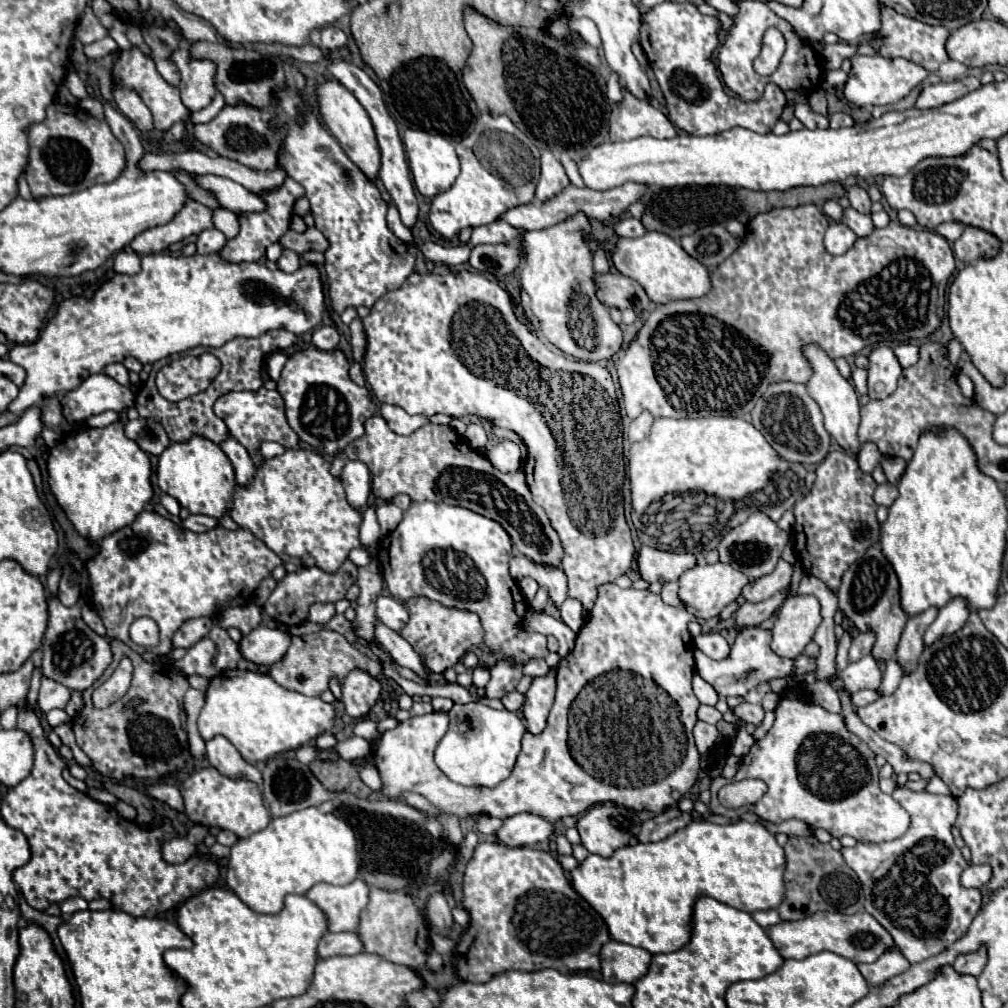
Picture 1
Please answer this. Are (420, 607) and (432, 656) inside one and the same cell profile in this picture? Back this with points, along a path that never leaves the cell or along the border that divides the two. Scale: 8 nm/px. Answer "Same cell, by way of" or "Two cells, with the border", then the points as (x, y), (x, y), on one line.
Same cell, by way of (435, 627), (427, 640), (423, 649)

